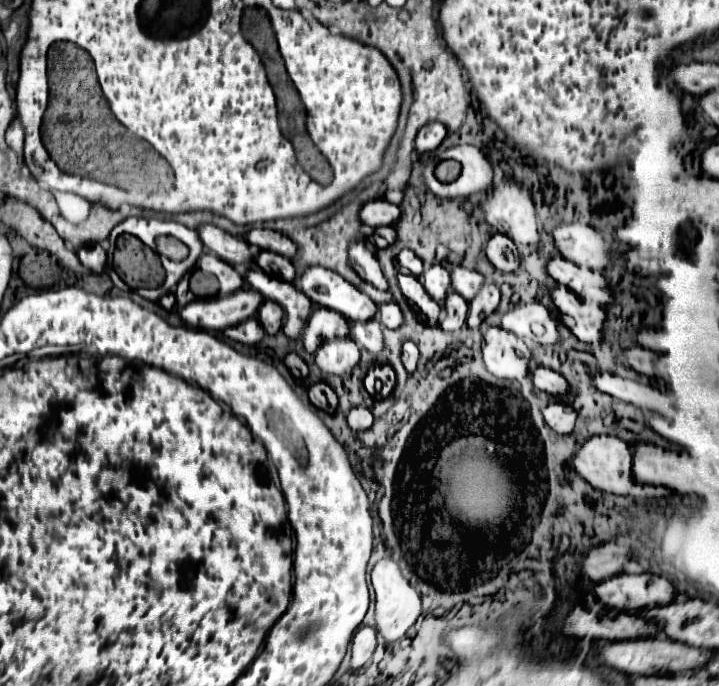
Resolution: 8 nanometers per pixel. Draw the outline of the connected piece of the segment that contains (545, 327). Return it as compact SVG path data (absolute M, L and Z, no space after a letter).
M542 304L516 305L502 317L501 327L520 338L525 336L528 344L560 343L560 335L550 310Z

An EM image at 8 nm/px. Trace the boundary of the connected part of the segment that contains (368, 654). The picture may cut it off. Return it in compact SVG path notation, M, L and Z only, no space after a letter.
M364 626L356 632L352 640L352 668L360 668L370 662L376 648L376 628Z

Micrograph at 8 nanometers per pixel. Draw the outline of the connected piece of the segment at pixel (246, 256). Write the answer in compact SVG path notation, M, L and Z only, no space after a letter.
M200 224L196 228L202 244L214 252L216 256L220 256L222 260L226 260L228 264L248 264L254 258L254 252L250 252L250 244L244 242L242 238L230 236L228 232L212 226L212 224Z

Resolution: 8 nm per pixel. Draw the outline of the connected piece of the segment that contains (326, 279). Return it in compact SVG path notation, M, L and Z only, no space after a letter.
M322 266L306 268L294 280L294 286L314 304L340 312L348 320L370 320L378 310L378 306L366 294L346 282L340 274Z

